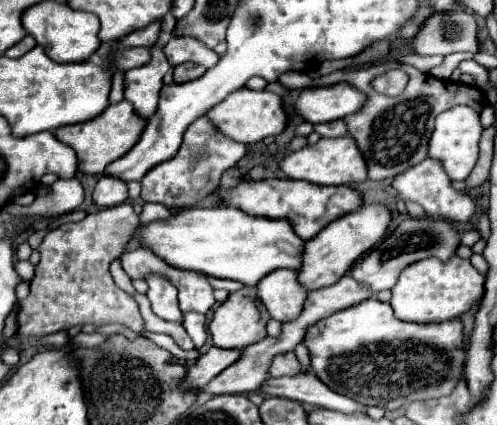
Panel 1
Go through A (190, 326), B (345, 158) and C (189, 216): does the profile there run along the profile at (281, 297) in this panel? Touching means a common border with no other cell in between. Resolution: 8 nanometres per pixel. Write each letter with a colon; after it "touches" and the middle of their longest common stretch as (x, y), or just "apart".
A: apart
B: apart
C: touches (275, 270)

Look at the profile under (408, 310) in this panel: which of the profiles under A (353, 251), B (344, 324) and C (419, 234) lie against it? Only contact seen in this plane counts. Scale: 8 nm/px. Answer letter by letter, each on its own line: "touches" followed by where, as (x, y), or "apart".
A: apart
B: touches (419, 322)
C: touches (421, 260)

